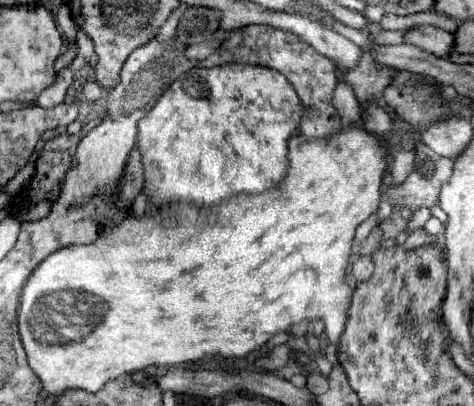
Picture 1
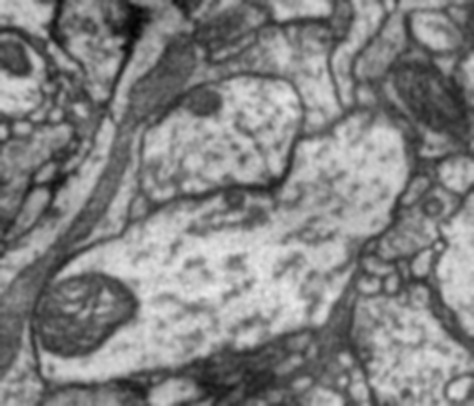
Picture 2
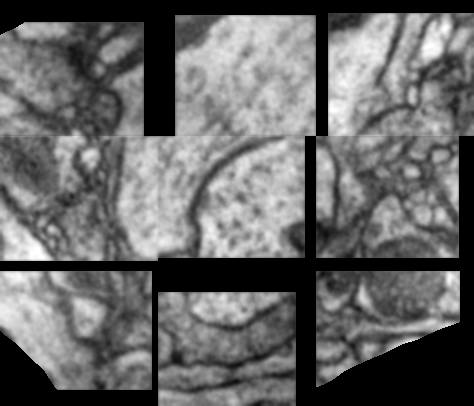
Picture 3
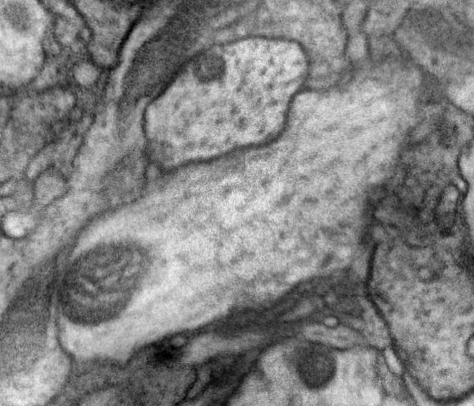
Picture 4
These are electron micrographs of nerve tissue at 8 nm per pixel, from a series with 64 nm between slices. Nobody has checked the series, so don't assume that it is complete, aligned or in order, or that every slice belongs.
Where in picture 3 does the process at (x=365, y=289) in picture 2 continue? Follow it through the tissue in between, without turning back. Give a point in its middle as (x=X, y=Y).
(x=87, y=160)

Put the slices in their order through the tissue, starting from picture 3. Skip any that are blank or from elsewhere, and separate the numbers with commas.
3, 1, 4, 2

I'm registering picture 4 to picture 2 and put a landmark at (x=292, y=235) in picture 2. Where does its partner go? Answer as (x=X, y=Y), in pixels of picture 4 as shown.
(x=291, y=194)

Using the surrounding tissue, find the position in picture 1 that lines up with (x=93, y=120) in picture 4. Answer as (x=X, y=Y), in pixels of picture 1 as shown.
(x=89, y=133)

